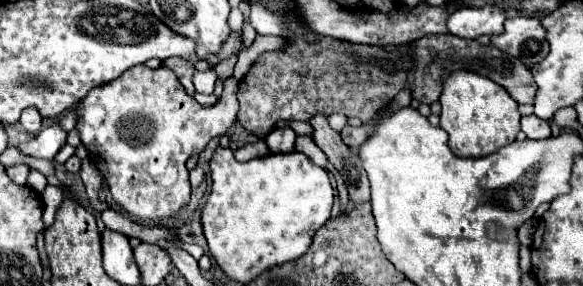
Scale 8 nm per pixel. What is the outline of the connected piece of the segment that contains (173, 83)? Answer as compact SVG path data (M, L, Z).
M137 65L133 69L127 69L121 77L113 79L111 83L91 89L75 109L79 115L77 129L81 133L83 145L89 151L91 161L103 173L113 201L121 205L135 219L159 221L159 219L177 217L179 211L185 209L191 197L191 185L189 185L185 161L191 155L201 153L213 137L225 135L229 127L235 123L239 109L235 99L237 85L239 81L235 77L229 77L225 81L225 89L217 105L203 107L191 95L187 95L183 85L177 81L175 73L169 71L167 67L149 69L145 65Z

